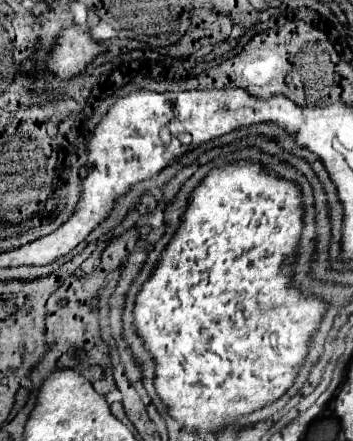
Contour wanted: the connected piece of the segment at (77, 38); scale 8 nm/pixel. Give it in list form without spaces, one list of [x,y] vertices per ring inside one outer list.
[[[71,26],[61,32],[59,42],[47,60],[47,68],[61,78],[71,78],[77,72],[81,74],[85,66],[101,52],[105,52],[105,46],[91,38],[89,26]]]

